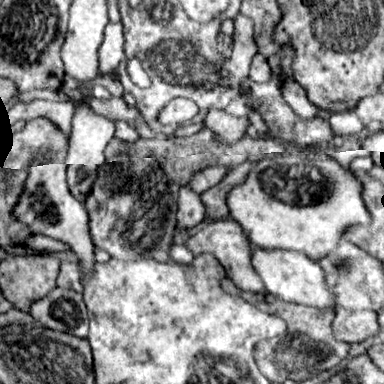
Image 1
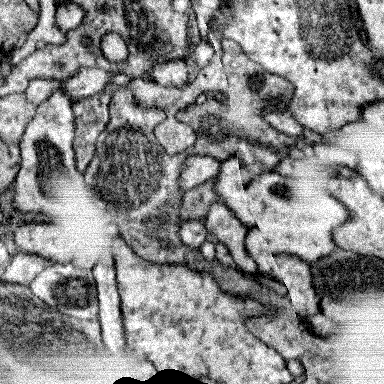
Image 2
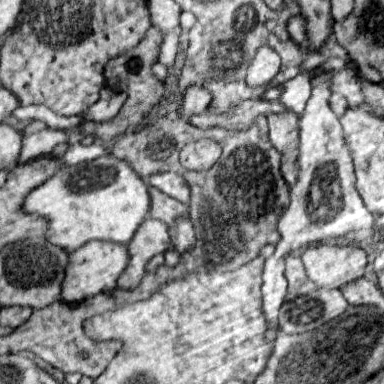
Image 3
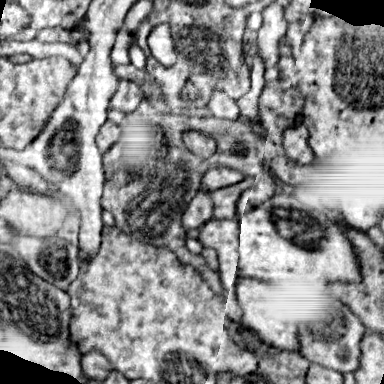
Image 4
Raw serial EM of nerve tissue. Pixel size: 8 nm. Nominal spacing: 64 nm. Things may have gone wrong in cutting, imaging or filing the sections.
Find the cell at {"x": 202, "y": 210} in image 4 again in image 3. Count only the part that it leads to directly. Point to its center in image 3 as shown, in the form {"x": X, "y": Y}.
{"x": 182, "y": 234}

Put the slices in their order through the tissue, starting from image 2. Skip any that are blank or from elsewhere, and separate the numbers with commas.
2, 3, 4, 1

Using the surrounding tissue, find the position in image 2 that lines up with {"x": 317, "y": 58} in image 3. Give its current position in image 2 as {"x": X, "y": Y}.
{"x": 60, "y": 42}

